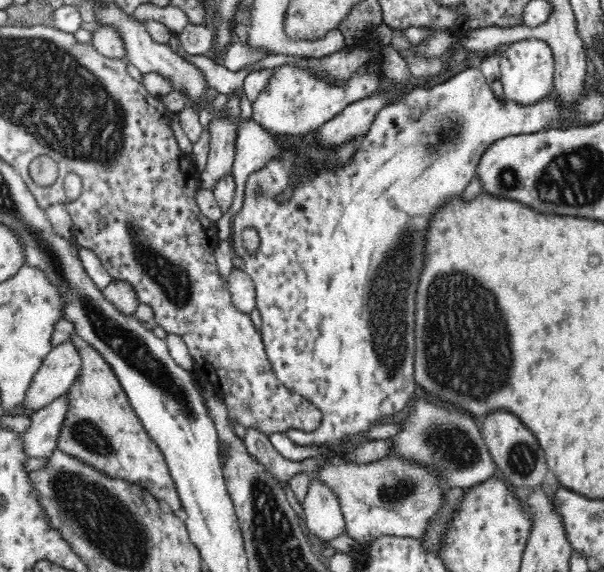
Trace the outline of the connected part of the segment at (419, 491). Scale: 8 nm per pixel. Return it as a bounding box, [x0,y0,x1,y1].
[320,456,442,546]

